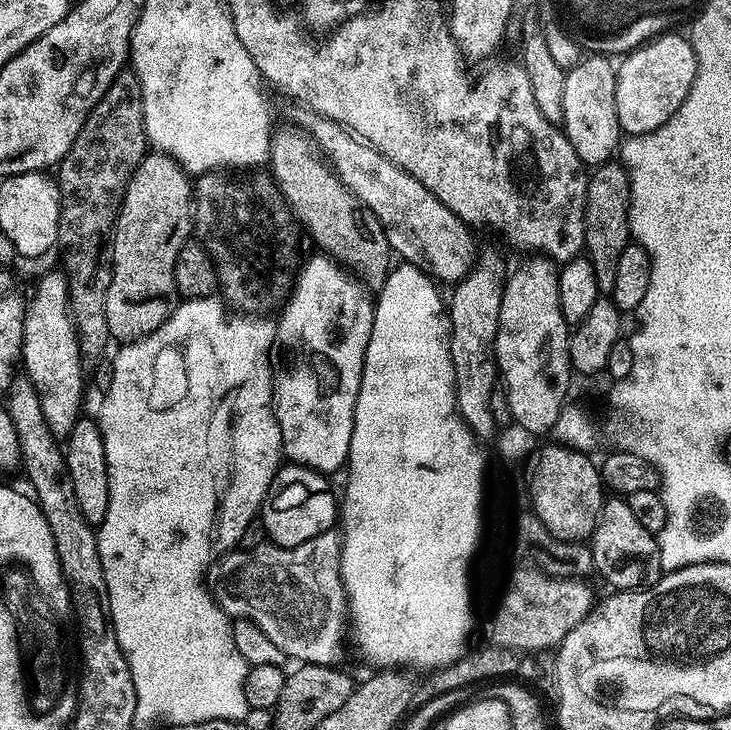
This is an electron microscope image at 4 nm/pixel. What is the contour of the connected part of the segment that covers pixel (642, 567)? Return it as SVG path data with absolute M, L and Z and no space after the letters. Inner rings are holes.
M608 498L600 512L600 521L592 532L590 541L594 569L611 587L616 590L642 589L659 582L662 569L660 566L660 548L656 537L630 511L627 499Z

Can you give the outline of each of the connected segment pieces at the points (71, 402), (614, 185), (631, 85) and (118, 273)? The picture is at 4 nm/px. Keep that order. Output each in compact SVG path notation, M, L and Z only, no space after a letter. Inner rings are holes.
M63 271L48 272L36 284L36 290L24 311L24 345L20 348L23 375L34 386L42 404L42 418L57 438L67 438L81 419L80 403L86 392L86 372L80 355L76 327L68 312L68 278Z
M609 162L591 169L584 207L584 252L594 266L594 282L598 282L601 294L611 294L614 290L614 273L618 270L618 258L630 242L629 198L630 182L628 171L623 164Z
M661 34L647 44L641 44L619 61L616 70L616 105L621 133L637 136L658 130L658 126L666 123L674 110L682 106L686 94L690 94L698 67L691 39L687 35L668 35Z
M160 151L145 155L128 179L128 189L124 192L124 201L120 203L120 213L116 215L114 231L110 237L112 277L106 290L106 326L113 341L131 342L146 338L154 330L158 330L158 326L162 326L166 318L170 318L178 303L174 262L178 258L178 250L182 250L185 240L193 232L194 184L189 174L174 158Z

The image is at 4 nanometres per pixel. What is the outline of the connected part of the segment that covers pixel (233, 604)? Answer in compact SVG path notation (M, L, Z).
M339 531L323 532L318 534L318 538L310 538L310 542L302 542L302 546L293 548L280 548L271 542L265 542L247 550L233 550L227 553L226 558L221 559L215 565L216 588L214 584L214 595L221 608L228 613L229 617L252 620L266 634L278 650L282 650L285 657L296 659L296 662L305 664L327 664L335 665L336 655L340 652L340 642L346 638L346 597L344 594L344 580L340 577L340 542L342 536Z

